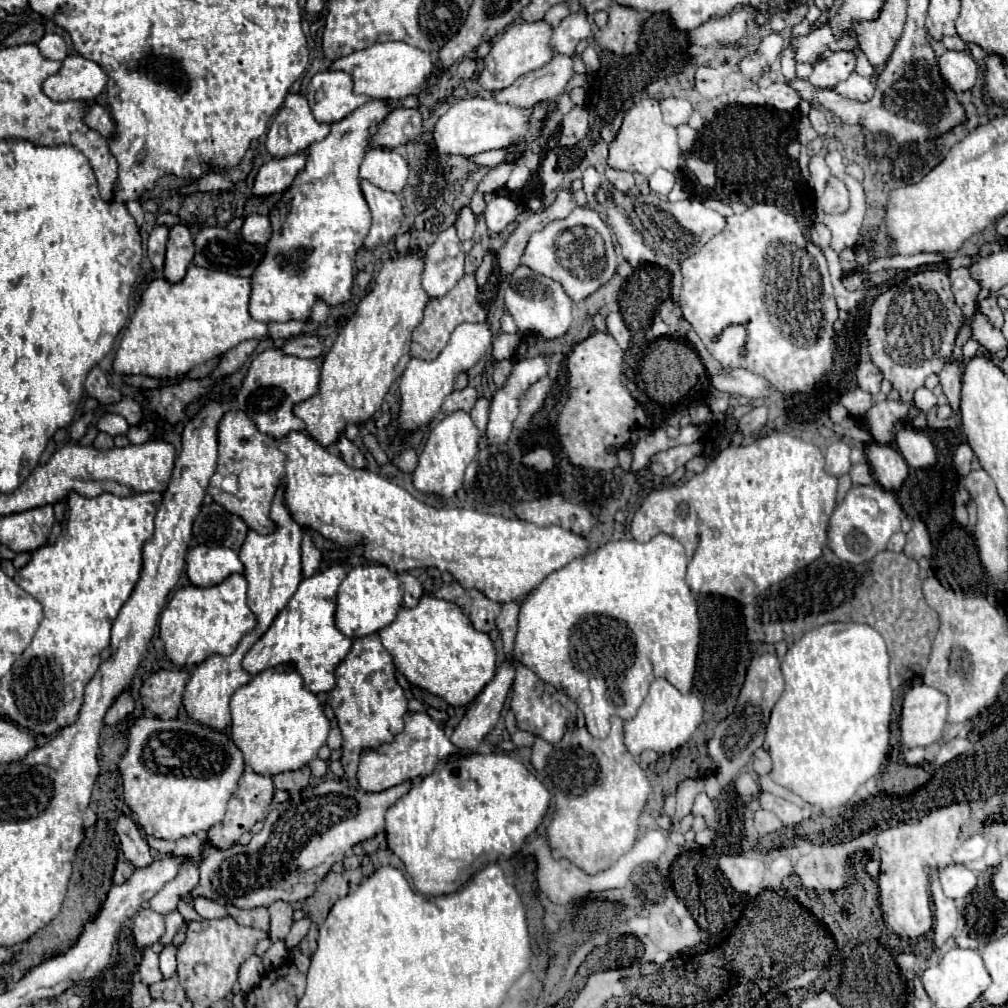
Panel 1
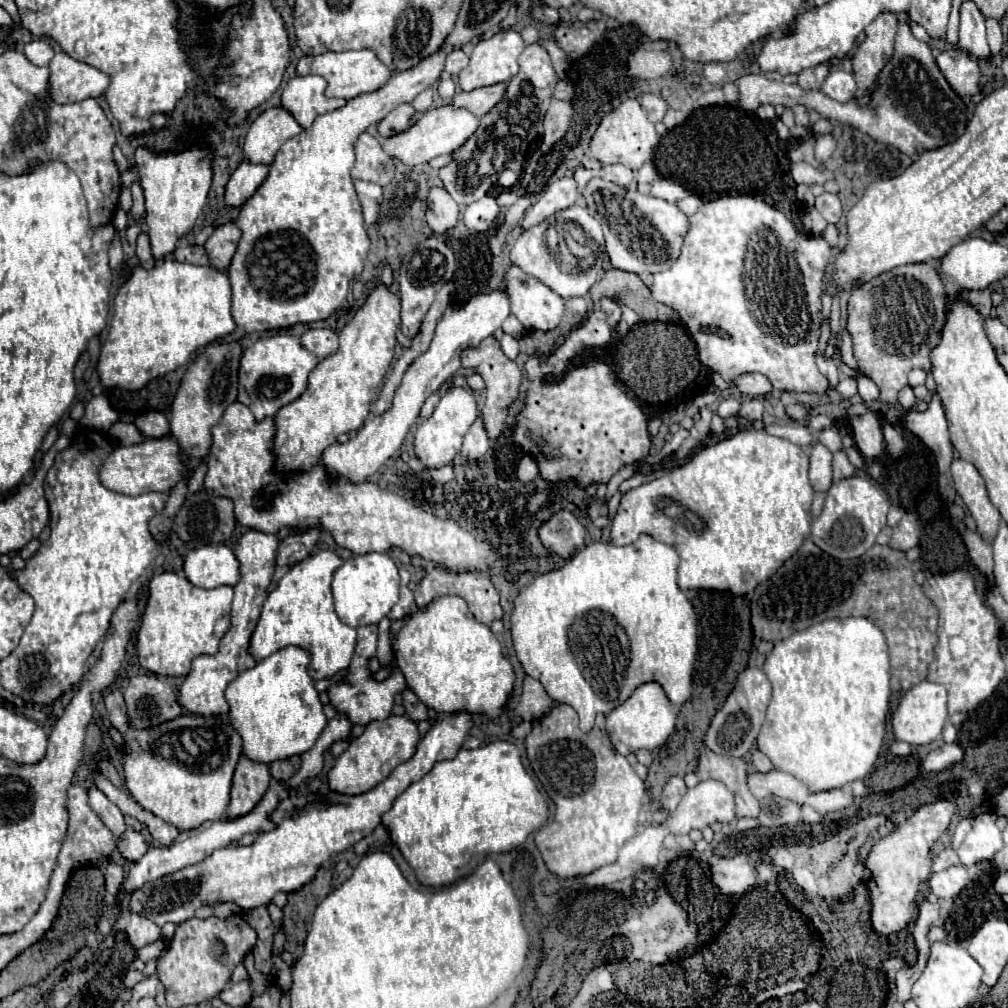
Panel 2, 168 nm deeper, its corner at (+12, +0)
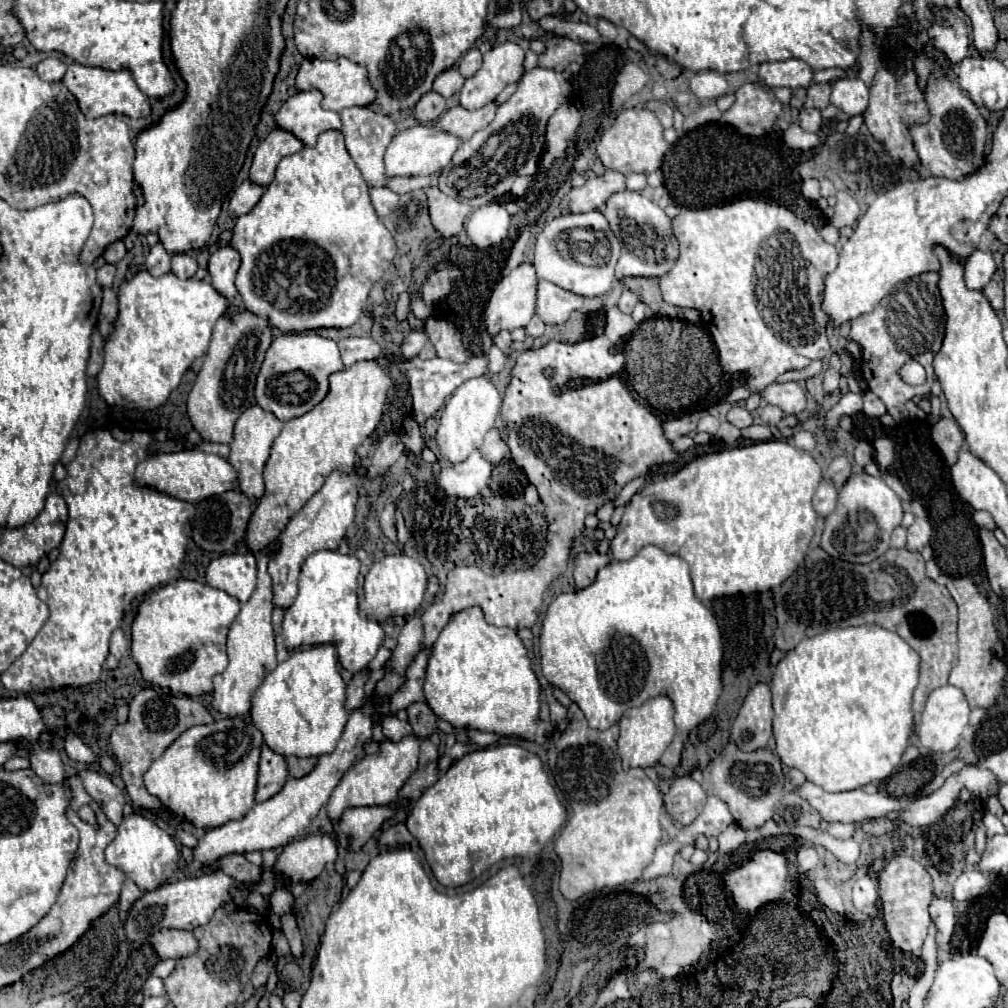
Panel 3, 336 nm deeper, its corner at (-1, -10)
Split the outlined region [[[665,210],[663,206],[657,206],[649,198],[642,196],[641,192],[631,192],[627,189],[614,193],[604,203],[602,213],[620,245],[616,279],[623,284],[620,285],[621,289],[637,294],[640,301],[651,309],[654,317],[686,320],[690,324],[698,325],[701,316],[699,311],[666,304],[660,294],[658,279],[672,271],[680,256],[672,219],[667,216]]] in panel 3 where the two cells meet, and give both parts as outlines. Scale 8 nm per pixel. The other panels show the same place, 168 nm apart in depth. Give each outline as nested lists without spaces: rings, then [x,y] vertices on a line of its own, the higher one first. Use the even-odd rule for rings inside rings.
[[[623,190],[608,198],[602,213],[611,226],[620,245],[620,258],[616,264],[616,279],[627,277],[647,277],[660,279],[677,263],[680,256],[678,240],[673,233],[672,219],[665,213],[663,206],[653,204],[641,192]]]
[[[627,277],[620,281],[620,288],[627,289],[639,296],[654,317],[666,317],[673,320],[686,320],[690,324],[698,325],[701,314],[694,309],[681,308],[666,304],[660,294],[658,279],[647,277]]]

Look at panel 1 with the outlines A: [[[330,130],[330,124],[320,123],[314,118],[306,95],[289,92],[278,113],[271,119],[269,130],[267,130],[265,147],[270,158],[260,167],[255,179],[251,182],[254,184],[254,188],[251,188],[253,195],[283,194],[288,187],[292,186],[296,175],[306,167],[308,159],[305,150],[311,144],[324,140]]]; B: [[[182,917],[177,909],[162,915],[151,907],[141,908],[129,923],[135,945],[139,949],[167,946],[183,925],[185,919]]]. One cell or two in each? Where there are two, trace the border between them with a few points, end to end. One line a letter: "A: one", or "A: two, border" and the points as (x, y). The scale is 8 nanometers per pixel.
A: two, border (304, 152), (300, 151), (284, 157), (273, 156), (270, 158)
B: two, border (164, 915), (164, 931), (159, 937), (158, 945)

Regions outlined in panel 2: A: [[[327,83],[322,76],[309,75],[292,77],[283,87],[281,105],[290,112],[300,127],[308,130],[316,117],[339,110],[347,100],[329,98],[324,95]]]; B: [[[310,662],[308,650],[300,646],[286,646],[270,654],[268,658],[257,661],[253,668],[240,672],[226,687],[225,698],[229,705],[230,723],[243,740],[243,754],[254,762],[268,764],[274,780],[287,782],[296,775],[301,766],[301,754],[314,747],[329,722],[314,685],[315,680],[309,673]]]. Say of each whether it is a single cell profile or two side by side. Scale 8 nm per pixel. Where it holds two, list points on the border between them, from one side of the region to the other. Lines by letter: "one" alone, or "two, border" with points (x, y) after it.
A: one
B: two, border (300, 755), (294, 754), (283, 759), (275, 759), (269, 765)

